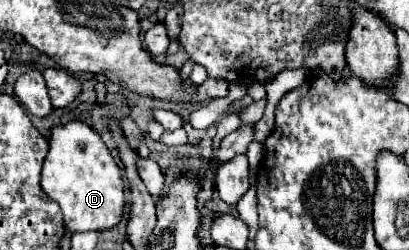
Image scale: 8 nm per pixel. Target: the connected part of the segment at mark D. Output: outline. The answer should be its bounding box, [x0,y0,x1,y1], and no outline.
[42,121,124,231]

